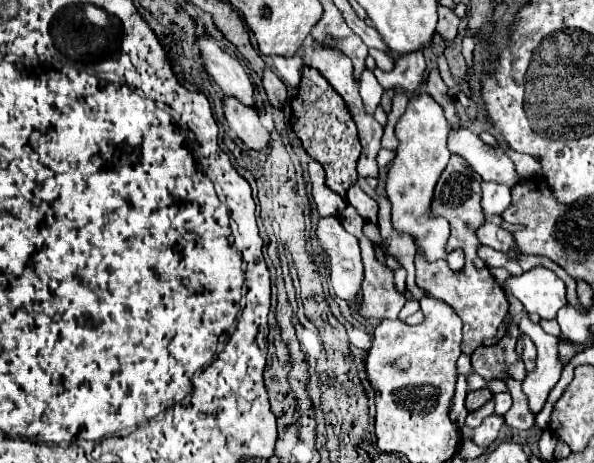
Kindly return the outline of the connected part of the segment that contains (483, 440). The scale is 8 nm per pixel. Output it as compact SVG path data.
M490 415L490 417L486 417L486 419L482 421L480 427L476 427L476 429L462 427L460 433L462 433L464 439L472 439L472 441L474 441L476 445L480 445L480 447L488 447L488 445L492 445L492 443L496 441L498 431L500 431L502 425L504 425L504 417Z

